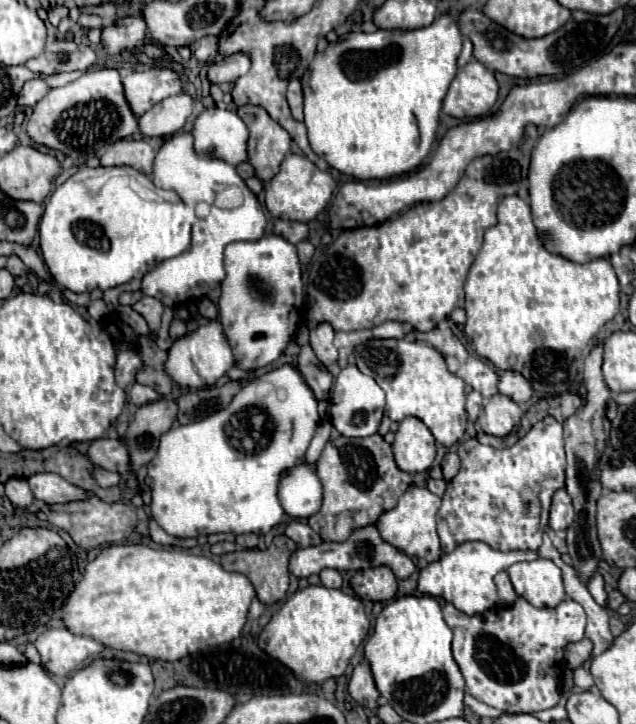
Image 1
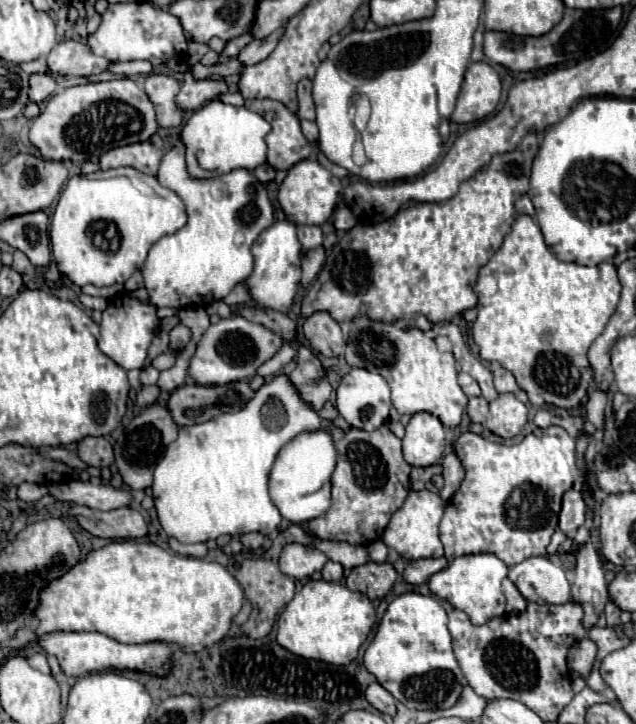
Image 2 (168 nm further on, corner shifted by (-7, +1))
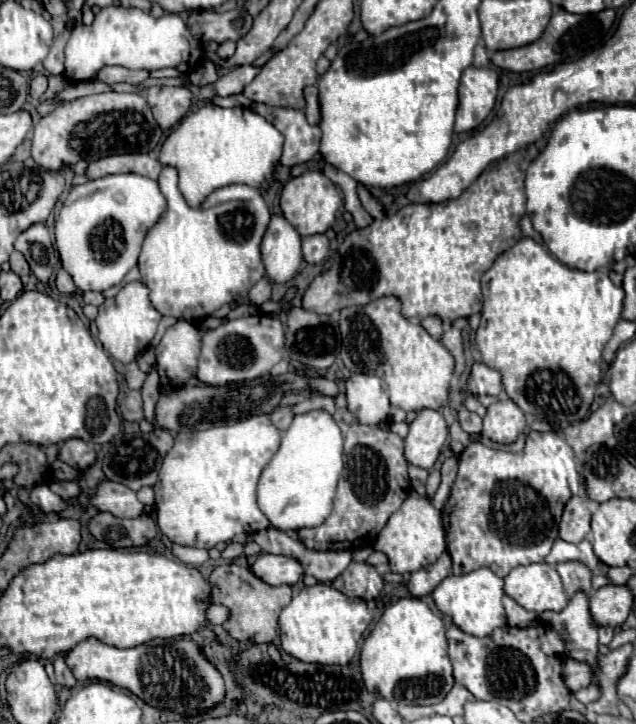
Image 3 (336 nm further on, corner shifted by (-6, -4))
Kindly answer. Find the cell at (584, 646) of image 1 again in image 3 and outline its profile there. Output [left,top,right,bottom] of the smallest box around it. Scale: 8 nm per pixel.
[562,658,592,692]

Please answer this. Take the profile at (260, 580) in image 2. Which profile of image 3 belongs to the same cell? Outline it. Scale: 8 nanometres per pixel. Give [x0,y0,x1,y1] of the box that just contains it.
[208,564,290,642]

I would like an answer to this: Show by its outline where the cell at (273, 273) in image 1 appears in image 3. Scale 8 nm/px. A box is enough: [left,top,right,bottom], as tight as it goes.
[262,214,302,282]

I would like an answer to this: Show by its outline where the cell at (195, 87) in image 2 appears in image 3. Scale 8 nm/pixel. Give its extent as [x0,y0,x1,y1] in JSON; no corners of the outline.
[198,64,260,100]

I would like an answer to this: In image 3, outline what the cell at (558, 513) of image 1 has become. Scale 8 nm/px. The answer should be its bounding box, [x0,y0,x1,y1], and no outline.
[560,496,590,542]

